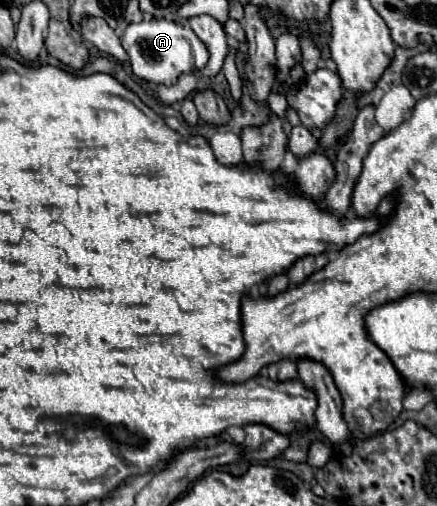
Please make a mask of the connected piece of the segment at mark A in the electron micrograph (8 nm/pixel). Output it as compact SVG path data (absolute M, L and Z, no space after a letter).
M166 19L128 23L122 35L122 47L130 57L132 71L136 77L162 85L172 85L176 83L178 75L198 71L208 63L208 49L196 37L196 33L190 27Z

